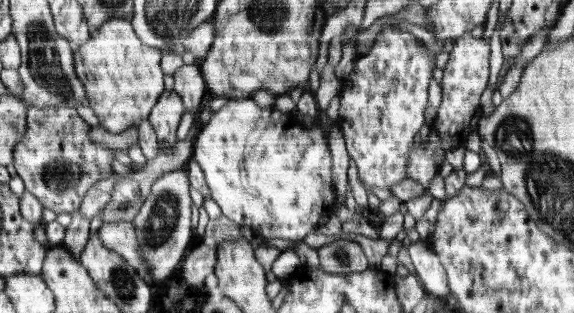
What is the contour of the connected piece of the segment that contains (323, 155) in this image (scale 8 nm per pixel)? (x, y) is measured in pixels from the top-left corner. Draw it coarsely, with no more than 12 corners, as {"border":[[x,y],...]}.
{"border":[[230,99],[193,144],[222,213],[303,240],[334,215],[318,125]]}

